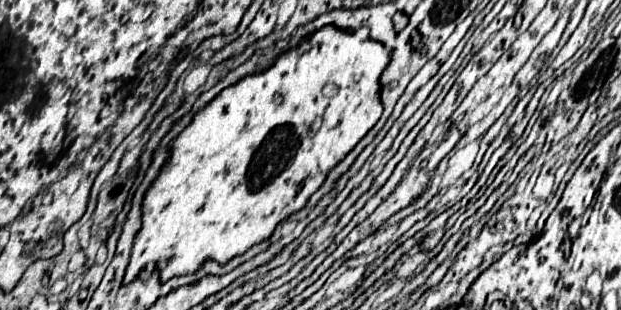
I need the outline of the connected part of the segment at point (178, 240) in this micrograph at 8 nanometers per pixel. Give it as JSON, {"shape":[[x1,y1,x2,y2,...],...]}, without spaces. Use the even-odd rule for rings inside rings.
{"shape":[[325,25,323,29,307,35,297,47,281,53,273,65,261,73,253,73,253,75,247,75,243,79,239,79,235,85,229,85,227,89,223,89,215,99,211,99,195,117,193,121,169,143,169,159,165,161,165,165,161,167,159,175,153,179,153,183,149,185,149,189,145,191,145,197,143,197,143,205,141,205,141,229,137,231,135,235,135,243,133,243,133,251,131,251,131,261,127,265,127,271,125,271,125,277,123,277,123,285,129,285,133,283,139,273,143,269,147,269,147,265,155,265,157,271,159,271,159,279,161,283,173,279,173,277,179,277,179,275,191,275,191,273,197,273,201,269,201,265,205,261,217,261,219,265,225,265,229,263,233,257,237,255,243,255,249,247,253,247,255,243,263,243,267,241,275,227,285,221,289,215,301,211,309,197,323,185,323,181,327,179,329,171,341,163,349,151,355,149,355,145,373,129,373,125,379,121,381,113,383,113,383,105,381,105,381,85,379,85,379,77,383,73,383,69,387,67,387,61,391,59,391,51,379,43,379,41,373,41,373,39,359,39,355,33,351,31,343,31,335,25],[317,115,323,115,323,125,317,133,311,133,311,123],[269,137,269,147,261,147,265,143,265,139]]}

